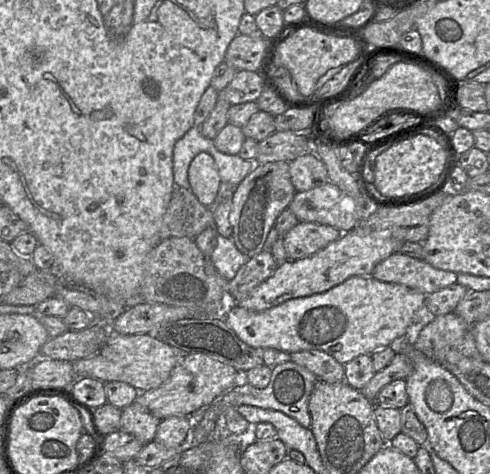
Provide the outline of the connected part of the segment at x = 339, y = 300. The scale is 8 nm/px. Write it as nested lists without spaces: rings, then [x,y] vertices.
[[[353,276],[326,292],[293,298],[270,309],[256,312],[237,304],[222,310],[221,316],[241,341],[255,349],[273,348],[286,353],[321,350],[344,365],[357,356],[395,345],[429,322],[426,296],[404,285],[385,283],[372,276]]]

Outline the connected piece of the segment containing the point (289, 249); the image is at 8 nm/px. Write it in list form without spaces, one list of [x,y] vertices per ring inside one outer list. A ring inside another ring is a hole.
[[[298,221],[282,237],[286,260],[292,261],[311,256],[339,239],[342,234],[337,228],[328,225]]]

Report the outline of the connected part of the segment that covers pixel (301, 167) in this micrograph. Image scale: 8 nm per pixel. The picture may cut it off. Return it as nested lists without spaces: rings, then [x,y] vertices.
[[[307,152],[289,162],[289,173],[297,192],[312,189],[329,181],[324,163],[314,152]]]

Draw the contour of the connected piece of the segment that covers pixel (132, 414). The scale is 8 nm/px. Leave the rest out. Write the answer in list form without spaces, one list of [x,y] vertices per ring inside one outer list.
[[[136,400],[122,409],[120,429],[145,445],[154,440],[160,421]]]

